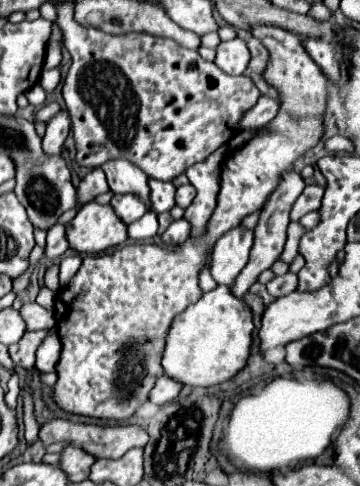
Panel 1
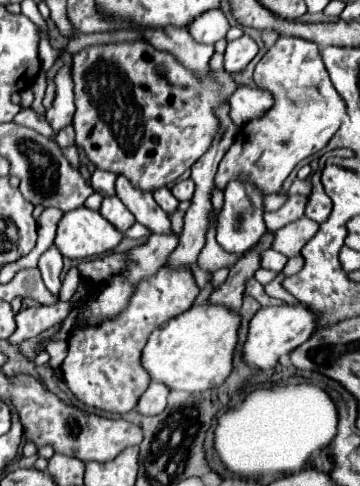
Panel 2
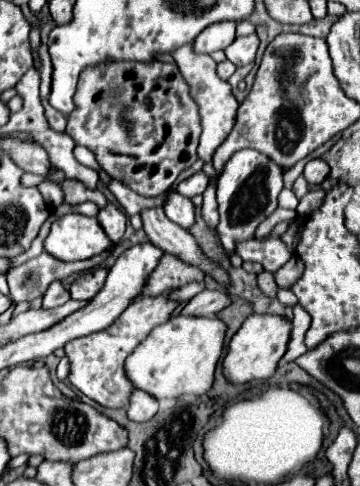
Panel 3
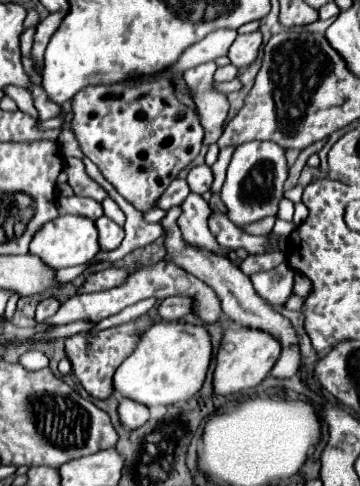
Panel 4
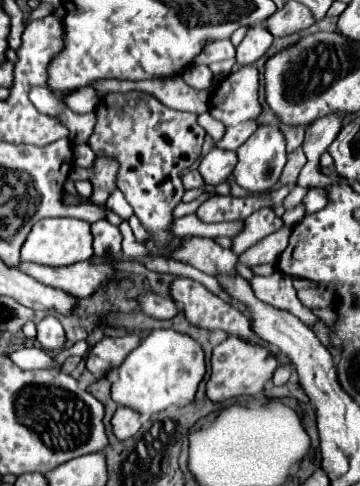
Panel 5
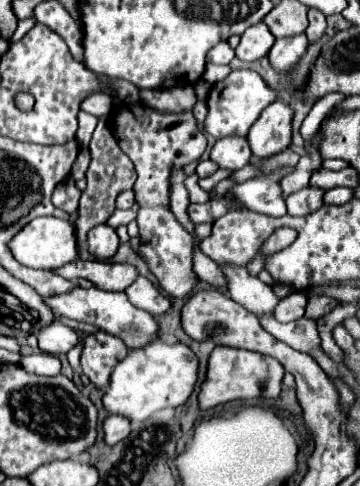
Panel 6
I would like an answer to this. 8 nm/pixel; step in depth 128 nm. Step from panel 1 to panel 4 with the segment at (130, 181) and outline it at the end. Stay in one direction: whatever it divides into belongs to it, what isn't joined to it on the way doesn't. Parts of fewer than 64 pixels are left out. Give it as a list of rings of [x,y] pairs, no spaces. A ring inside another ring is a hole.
[[[176,206],[176,208],[170,208],[170,210],[166,212],[166,216],[160,220],[160,224],[164,226],[164,246],[166,246],[168,258],[170,258],[176,266],[184,268],[186,272],[194,274],[196,278],[200,278],[200,280],[204,280],[208,286],[212,286],[212,288],[216,290],[220,302],[222,302],[224,314],[226,314],[228,318],[232,318],[236,324],[248,326],[248,328],[260,328],[260,330],[264,330],[264,332],[272,332],[272,334],[282,342],[284,348],[288,348],[290,344],[296,344],[296,342],[298,342],[298,336],[296,336],[292,324],[290,324],[282,314],[278,314],[276,310],[272,310],[272,306],[256,294],[256,290],[252,288],[250,278],[248,278],[236,264],[232,264],[228,258],[218,256],[218,254],[214,254],[214,252],[210,252],[210,250],[204,250],[204,248],[198,248],[198,246],[190,246],[190,244],[184,242],[184,238],[182,238],[182,234],[180,234],[180,228],[178,228],[178,224],[176,224],[176,218],[178,218],[178,216],[180,216],[180,208]]]

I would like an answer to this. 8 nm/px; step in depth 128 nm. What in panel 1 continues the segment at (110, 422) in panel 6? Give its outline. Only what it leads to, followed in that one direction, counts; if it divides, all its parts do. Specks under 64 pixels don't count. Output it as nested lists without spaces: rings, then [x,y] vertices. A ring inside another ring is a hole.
[[[160,376],[160,378],[156,380],[156,386],[154,386],[152,392],[150,392],[150,402],[162,406],[162,404],[166,404],[168,400],[174,400],[174,398],[180,394],[180,390],[182,390],[182,384],[180,384],[180,382],[172,380],[170,376]]]

